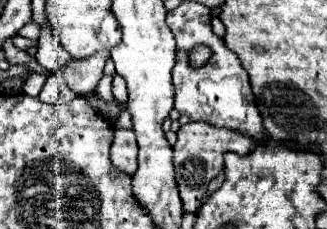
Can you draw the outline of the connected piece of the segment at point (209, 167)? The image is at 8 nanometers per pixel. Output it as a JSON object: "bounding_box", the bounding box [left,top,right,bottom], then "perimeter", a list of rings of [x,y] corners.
{"bounding_box":[172,121,256,213],"perimeter":[[[190,121],[180,127],[178,141],[172,147],[174,149],[174,171],[176,171],[176,183],[182,199],[182,207],[186,213],[196,213],[198,207],[206,199],[208,183],[224,171],[224,153],[232,151],[238,155],[248,155],[256,145],[246,137],[230,129],[218,129],[212,125],[206,125],[204,121]]]}

